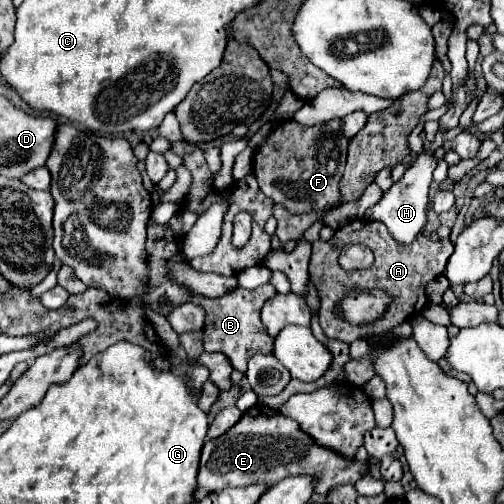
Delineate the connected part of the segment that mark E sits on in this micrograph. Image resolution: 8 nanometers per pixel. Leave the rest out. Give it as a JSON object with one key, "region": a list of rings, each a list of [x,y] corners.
{"region":[[[255,404],[241,416],[239,424],[229,428],[223,436],[205,442],[197,474],[197,490],[219,492],[229,486],[249,486],[255,482],[273,486],[293,474],[311,474],[319,478],[317,494],[327,494],[329,488],[337,488],[339,484],[355,484],[367,474],[367,470],[369,462],[345,458],[339,452],[331,452],[331,448],[315,444],[315,440],[305,436],[295,420],[273,408]]]}

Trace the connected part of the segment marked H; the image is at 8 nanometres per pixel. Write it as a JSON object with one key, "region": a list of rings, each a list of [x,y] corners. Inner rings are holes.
{"region":[[[423,148],[417,156],[415,156],[415,162],[411,164],[411,168],[403,174],[403,178],[393,184],[383,196],[381,200],[371,206],[365,216],[371,218],[371,220],[379,220],[387,226],[387,230],[391,232],[393,240],[399,244],[399,246],[407,246],[411,244],[427,226],[429,218],[427,218],[427,206],[429,206],[429,186],[431,186],[431,174],[437,166],[437,160],[435,160],[435,154],[429,152],[427,148]]]}

